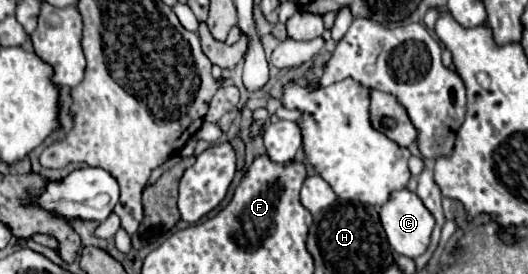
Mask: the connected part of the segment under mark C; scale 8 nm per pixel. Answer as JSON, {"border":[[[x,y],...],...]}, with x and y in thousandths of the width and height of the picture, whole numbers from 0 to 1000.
{"border":[[[759,690],[759,697],[744,697],[741,704],[741,726],[722,755],[718,770],[718,792],[722,792],[722,821],[729,836],[729,858],[733,858],[733,880],[737,894],[756,923],[756,931],[767,931],[767,938],[794,938],[801,931],[801,916],[809,916],[809,887],[813,887],[813,865],[816,865],[816,836],[824,821],[824,799],[820,785],[801,755],[797,726],[778,704],[775,690]]]}

